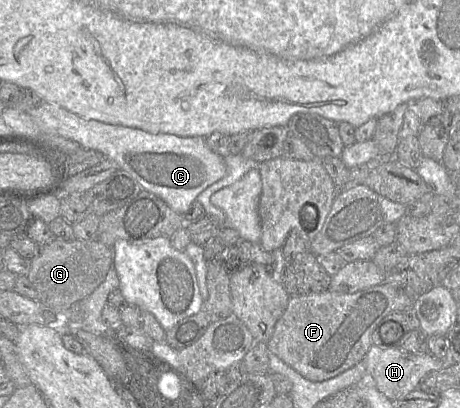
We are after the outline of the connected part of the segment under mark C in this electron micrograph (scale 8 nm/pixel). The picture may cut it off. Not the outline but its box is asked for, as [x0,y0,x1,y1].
[25,102,226,214]

